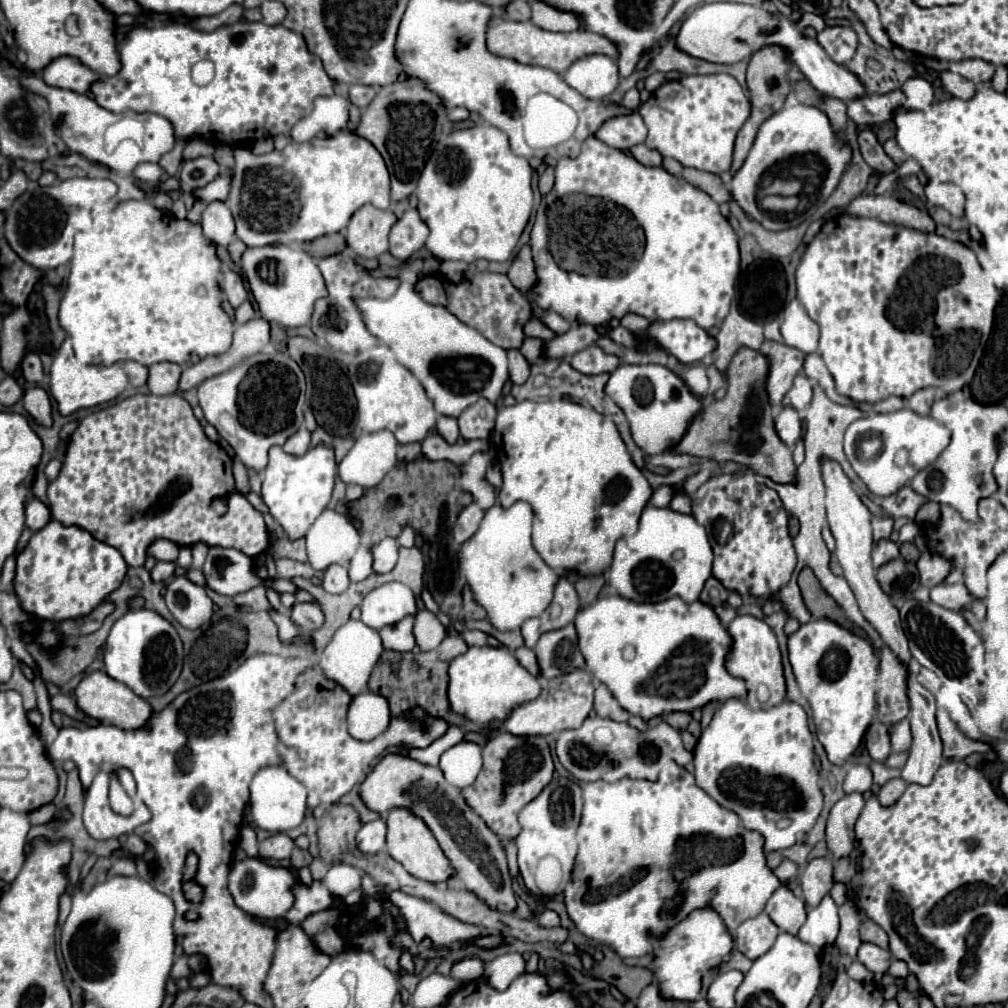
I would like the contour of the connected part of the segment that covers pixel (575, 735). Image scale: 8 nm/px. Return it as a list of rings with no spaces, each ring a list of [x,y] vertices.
[[[588,717],[584,721],[584,725],[580,729],[568,729],[564,733],[558,735],[558,743],[556,743],[556,753],[560,763],[578,779],[578,781],[620,781],[624,777],[630,779],[644,779],[644,781],[658,781],[658,761],[646,753],[646,749],[658,749],[658,759],[660,755],[668,755],[670,759],[674,759],[680,767],[686,767],[692,761],[692,753],[688,749],[684,749],[682,745],[682,737],[680,731],[672,729],[668,723],[660,723],[654,729],[648,729],[646,733],[640,733],[636,729],[632,729],[628,723],[616,723],[612,719],[600,719],[600,717]]]

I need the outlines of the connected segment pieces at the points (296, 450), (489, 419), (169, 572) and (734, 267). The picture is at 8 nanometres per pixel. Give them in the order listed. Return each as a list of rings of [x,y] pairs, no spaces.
[[[300,429],[298,433],[294,433],[282,447],[286,453],[290,455],[304,455],[308,449],[310,449],[310,431],[306,429]]]
[[[480,399],[474,405],[470,405],[458,417],[462,439],[464,441],[488,439],[494,429],[494,417],[496,417],[496,407],[492,403],[488,403],[486,399]]]
[[[158,561],[156,567],[152,569],[152,579],[154,581],[170,579],[174,575],[174,569],[176,569],[176,563],[172,563],[172,561]]]
[[[594,135],[588,137],[588,143],[578,157],[558,159],[558,163],[556,163],[556,183],[554,183],[554,189],[542,199],[542,203],[536,211],[536,221],[534,221],[534,227],[532,227],[530,245],[532,245],[532,253],[534,253],[534,263],[536,263],[536,283],[530,289],[532,301],[546,311],[558,313],[566,321],[590,323],[594,327],[610,323],[612,319],[622,319],[626,313],[636,313],[636,315],[642,315],[650,321],[662,321],[662,323],[668,323],[672,319],[692,319],[702,329],[716,327],[728,315],[730,301],[734,297],[734,281],[736,281],[738,271],[740,271],[738,237],[736,237],[734,229],[730,227],[728,219],[724,219],[720,215],[718,205],[712,201],[710,195],[692,187],[682,177],[670,175],[664,167],[644,167],[644,165],[640,165],[632,155],[604,145]]]

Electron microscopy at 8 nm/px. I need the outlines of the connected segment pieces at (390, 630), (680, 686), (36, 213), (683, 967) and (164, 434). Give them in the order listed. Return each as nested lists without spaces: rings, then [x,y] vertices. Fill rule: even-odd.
[[[404,617],[402,621],[398,621],[394,625],[382,627],[378,633],[382,637],[384,649],[394,649],[400,653],[412,651],[416,645],[414,635],[412,635],[412,625],[414,625],[414,617]]]
[[[606,595],[578,611],[574,625],[586,669],[594,679],[610,689],[620,707],[630,715],[650,721],[652,717],[664,717],[674,711],[692,713],[694,709],[702,709],[712,701],[724,703],[728,699],[746,699],[748,691],[744,679],[730,675],[726,669],[728,653],[732,649],[732,635],[720,623],[716,611],[708,603],[684,603],[680,597],[670,597],[660,603],[636,603],[620,595]]]
[[[66,179],[54,183],[52,187],[30,183],[26,193],[22,193],[6,211],[4,237],[10,247],[32,267],[40,271],[56,269],[72,259],[74,235],[92,223],[92,205],[112,199],[116,191],[118,185],[110,179]]]
[[[702,909],[696,913],[690,913],[688,919],[684,919],[672,933],[666,933],[654,951],[656,955],[656,977],[662,989],[662,995],[668,999],[682,999],[682,1001],[692,1001],[700,997],[702,989],[702,973],[708,971],[710,967],[722,965],[724,961],[730,959],[734,939],[730,931],[722,925],[720,917],[712,909]]]
[[[172,393],[172,395],[164,395],[164,397],[158,397],[158,395],[132,395],[116,405],[110,405],[106,409],[100,409],[96,413],[90,413],[86,415],[80,425],[76,427],[76,431],[72,433],[70,441],[68,441],[68,449],[66,449],[66,457],[64,457],[64,465],[58,473],[58,477],[48,485],[48,501],[50,501],[50,509],[52,509],[52,517],[58,519],[60,523],[64,525],[80,525],[82,529],[88,529],[96,539],[102,539],[102,541],[108,541],[108,545],[120,549],[122,557],[126,559],[126,563],[130,567],[140,567],[144,565],[146,561],[146,547],[158,539],[158,537],[164,537],[164,539],[170,539],[174,541],[176,545],[192,545],[192,543],[198,543],[198,541],[204,541],[208,545],[224,545],[224,547],[234,547],[234,549],[240,549],[242,553],[248,553],[250,557],[256,557],[258,553],[264,553],[268,549],[268,529],[266,529],[266,523],[262,519],[262,513],[256,511],[246,497],[234,493],[234,477],[232,477],[232,457],[214,441],[210,441],[206,435],[204,435],[204,429],[200,427],[198,419],[194,417],[192,413],[192,407],[188,405],[186,399],[182,399],[182,395],[178,393]],[[218,495],[224,495],[228,499],[228,513],[224,517],[216,517],[216,513],[212,513],[208,509],[208,501],[212,501],[212,497],[218,497]]]

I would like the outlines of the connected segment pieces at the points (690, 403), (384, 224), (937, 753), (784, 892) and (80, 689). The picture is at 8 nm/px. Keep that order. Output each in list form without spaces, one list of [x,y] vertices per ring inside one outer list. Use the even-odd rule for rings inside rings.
[[[622,363],[610,373],[606,393],[622,407],[630,423],[632,439],[646,455],[662,455],[676,447],[688,431],[692,417],[702,409],[700,399],[686,387],[686,383],[662,365]]]
[[[362,205],[346,227],[346,245],[362,259],[376,259],[388,251],[388,233],[396,223],[396,215],[374,205]]]
[[[908,673],[908,699],[910,699],[910,725],[912,725],[912,747],[908,763],[902,769],[902,779],[906,783],[920,783],[928,785],[936,773],[936,769],[942,765],[942,739],[936,725],[936,699],[934,695],[916,679],[916,673]]]
[[[780,885],[774,895],[768,899],[764,909],[774,925],[784,931],[796,935],[806,921],[806,905],[800,897],[796,897],[786,885]]]
[[[92,671],[80,681],[80,685],[76,687],[76,701],[86,715],[120,729],[144,729],[148,727],[150,717],[154,713],[148,701],[132,693],[124,683],[110,679],[104,671]]]

